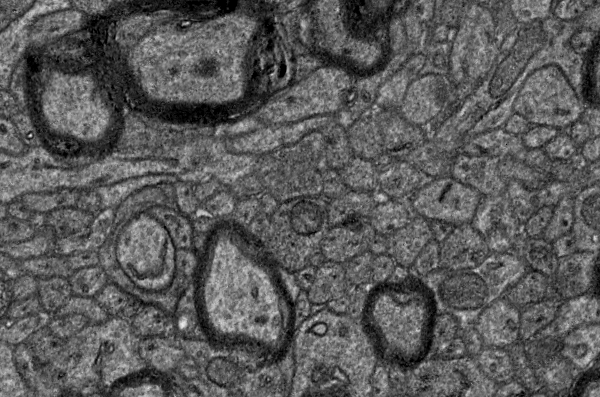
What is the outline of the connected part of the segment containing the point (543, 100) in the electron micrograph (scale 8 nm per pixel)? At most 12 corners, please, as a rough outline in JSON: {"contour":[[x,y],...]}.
{"contour":[[562,71],[529,75],[513,105],[532,126],[567,131],[584,108]]}

